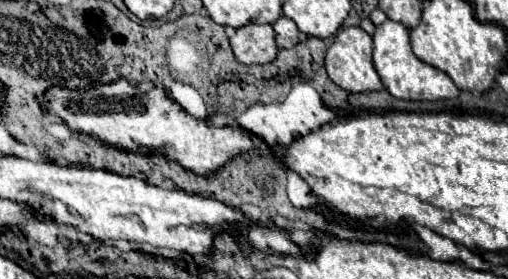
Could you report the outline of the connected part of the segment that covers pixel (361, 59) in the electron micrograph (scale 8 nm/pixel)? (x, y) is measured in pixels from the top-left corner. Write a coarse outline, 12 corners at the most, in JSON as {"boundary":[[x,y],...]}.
{"boundary":[[359,26],[337,32],[327,74],[349,92],[381,90],[373,38]]}

